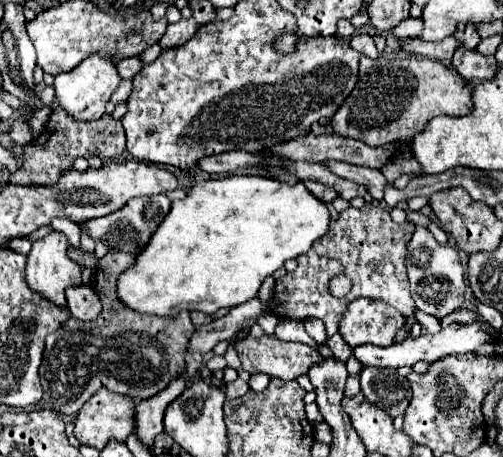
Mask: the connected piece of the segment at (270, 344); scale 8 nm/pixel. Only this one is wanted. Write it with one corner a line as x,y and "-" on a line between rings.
248,335
240,341
234,343
234,349
238,351
238,357
242,361
242,369
248,373
266,373
270,377
280,377
284,381
292,381
300,375
306,375
310,365
322,361
320,353
312,347
308,347
306,343
290,343
290,341
282,341
276,335
264,335
260,339

